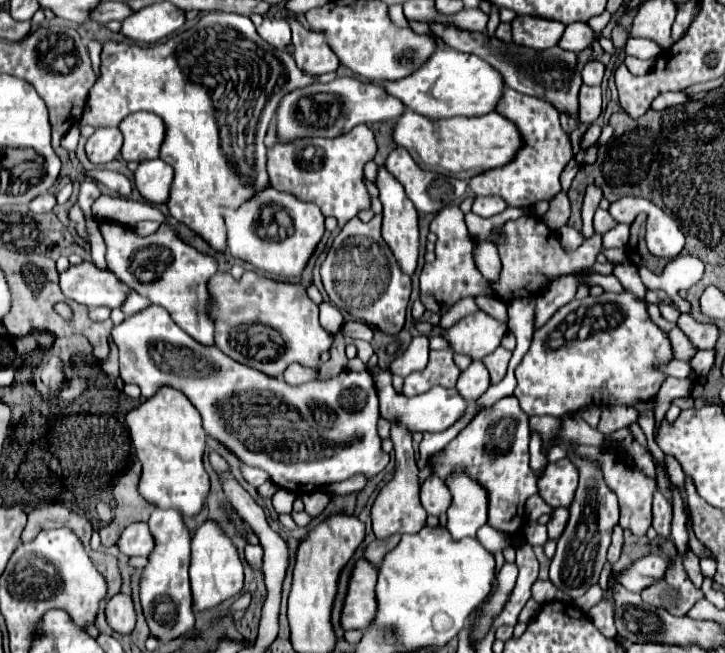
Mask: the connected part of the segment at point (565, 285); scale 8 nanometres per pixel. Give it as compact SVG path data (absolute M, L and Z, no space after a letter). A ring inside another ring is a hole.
M580 271L580 273L564 275L560 279L554 279L550 283L550 287L540 293L538 303L536 303L534 325L536 327L544 325L552 317L552 313L556 309L560 309L566 303L570 303L580 285L588 285L588 287L600 285L604 291L616 291L616 293L622 291L622 285L614 275L600 275L596 271Z

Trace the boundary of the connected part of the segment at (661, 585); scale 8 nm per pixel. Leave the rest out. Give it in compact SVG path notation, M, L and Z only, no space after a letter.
M680 557L672 559L664 579L642 591L642 599L654 607L662 607L672 615L686 615L704 593L688 579Z

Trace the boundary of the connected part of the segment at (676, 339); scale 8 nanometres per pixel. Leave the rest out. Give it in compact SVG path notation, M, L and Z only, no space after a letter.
M674 327L668 335L670 335L672 347L674 347L674 357L690 363L692 357L696 355L696 351L698 351L698 349L694 349L694 345L690 345L690 337L686 337L678 327Z

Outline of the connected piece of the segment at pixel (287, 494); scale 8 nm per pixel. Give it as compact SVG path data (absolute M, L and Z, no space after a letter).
M280 488L274 494L272 498L272 504L274 508L276 507L276 511L278 513L290 513L286 512L286 510L292 510L292 505L295 500L296 494L292 493L292 491L288 491L287 489Z

